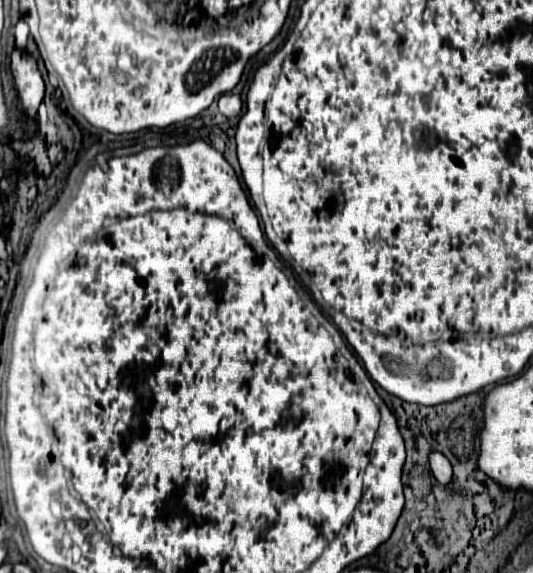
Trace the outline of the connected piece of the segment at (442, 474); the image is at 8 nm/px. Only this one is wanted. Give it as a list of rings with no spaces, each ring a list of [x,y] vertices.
[[[431,451],[429,453],[429,467],[439,483],[451,483],[451,473],[453,473],[451,463],[447,461],[447,457],[443,457],[443,453]]]

